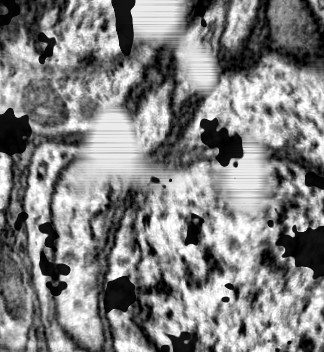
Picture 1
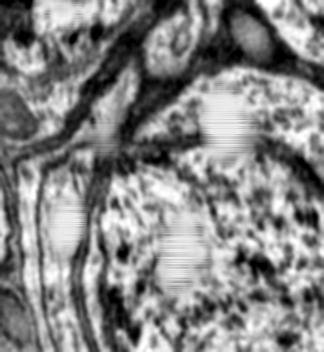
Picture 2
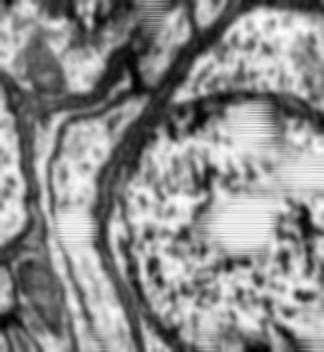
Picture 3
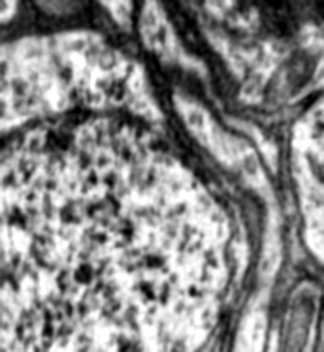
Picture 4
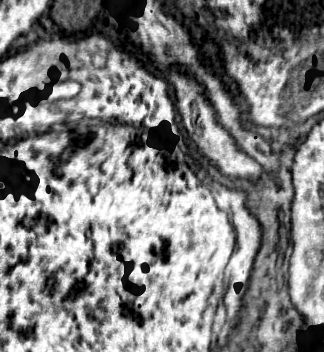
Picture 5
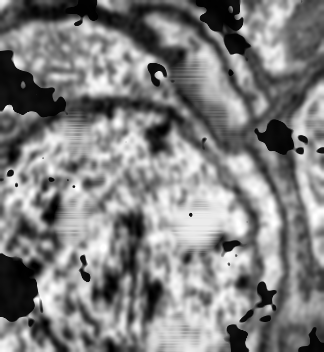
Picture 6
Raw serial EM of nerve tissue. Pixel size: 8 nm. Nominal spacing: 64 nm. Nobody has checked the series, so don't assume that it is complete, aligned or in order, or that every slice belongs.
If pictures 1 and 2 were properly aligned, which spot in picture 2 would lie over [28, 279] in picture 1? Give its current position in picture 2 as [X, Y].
[26, 299]

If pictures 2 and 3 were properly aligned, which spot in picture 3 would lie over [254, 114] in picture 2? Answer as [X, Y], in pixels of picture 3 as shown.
[285, 82]

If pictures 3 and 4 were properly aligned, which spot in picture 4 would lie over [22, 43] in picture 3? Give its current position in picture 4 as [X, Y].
[313, 65]

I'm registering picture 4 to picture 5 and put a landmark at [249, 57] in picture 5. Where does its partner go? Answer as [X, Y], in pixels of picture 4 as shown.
[246, 30]

